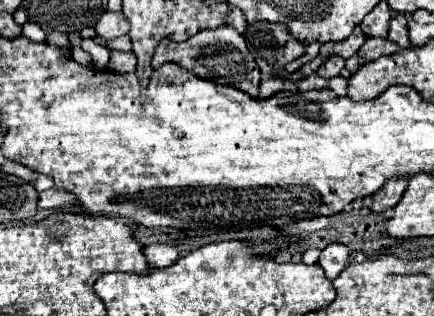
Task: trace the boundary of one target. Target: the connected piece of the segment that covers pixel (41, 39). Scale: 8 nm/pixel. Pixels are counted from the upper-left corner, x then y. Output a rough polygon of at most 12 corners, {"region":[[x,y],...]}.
{"region":[[26,23],[22,35],[34,43],[46,43],[46,33],[36,23]]}

